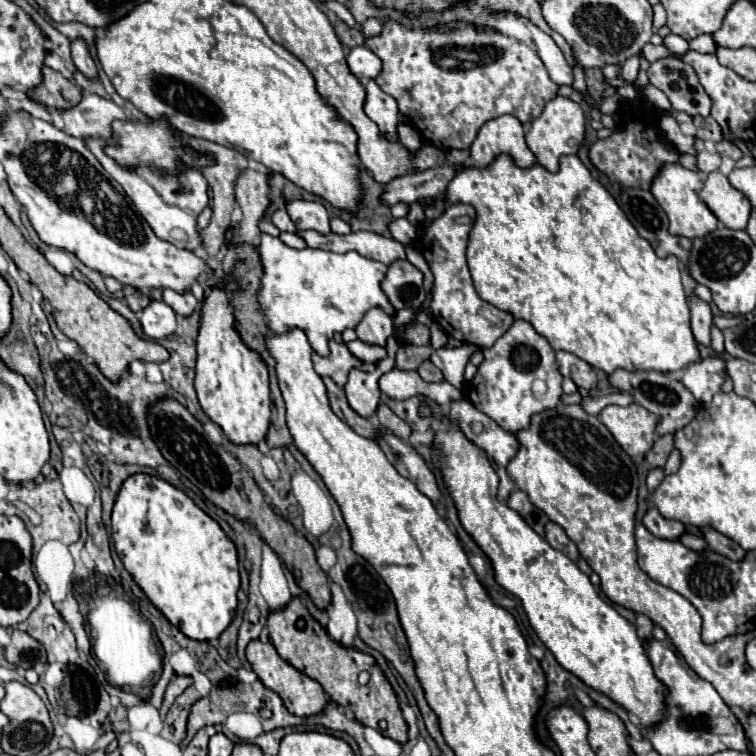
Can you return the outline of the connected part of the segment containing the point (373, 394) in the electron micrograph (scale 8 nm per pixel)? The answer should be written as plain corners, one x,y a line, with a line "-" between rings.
394,336
387,340
387,358
378,362
376,370
363,372
353,368
349,372
349,382
345,384
345,396
349,400
349,406
359,414
359,416
373,416
377,412
379,400
381,400
381,388
379,388
379,378
394,368
395,356
399,344

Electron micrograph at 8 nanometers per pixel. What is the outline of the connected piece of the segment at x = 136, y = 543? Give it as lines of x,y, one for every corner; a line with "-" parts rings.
153,474
129,476
113,506
111,538
135,582
185,636
213,640
229,626
241,584
235,544
183,490

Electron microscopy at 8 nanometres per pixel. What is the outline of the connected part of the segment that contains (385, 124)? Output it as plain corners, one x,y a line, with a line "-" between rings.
375,80
365,82
367,98
365,98
365,114
379,124
383,134
389,140
397,140
397,122
399,122
399,110
393,96
387,96

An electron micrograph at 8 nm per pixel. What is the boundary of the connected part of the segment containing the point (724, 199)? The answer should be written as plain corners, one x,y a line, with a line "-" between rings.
719,170
707,176
705,186
699,192
699,198
727,228
733,230
747,228
747,220
751,216
751,202
747,200
747,196
743,196
743,192
733,188
727,176
721,174

